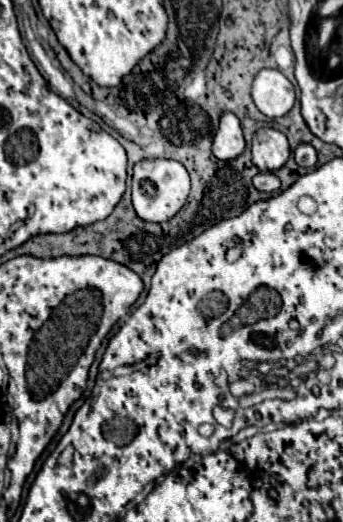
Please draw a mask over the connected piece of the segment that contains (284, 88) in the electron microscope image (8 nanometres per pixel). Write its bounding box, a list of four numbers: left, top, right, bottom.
[251,68,295,118]

